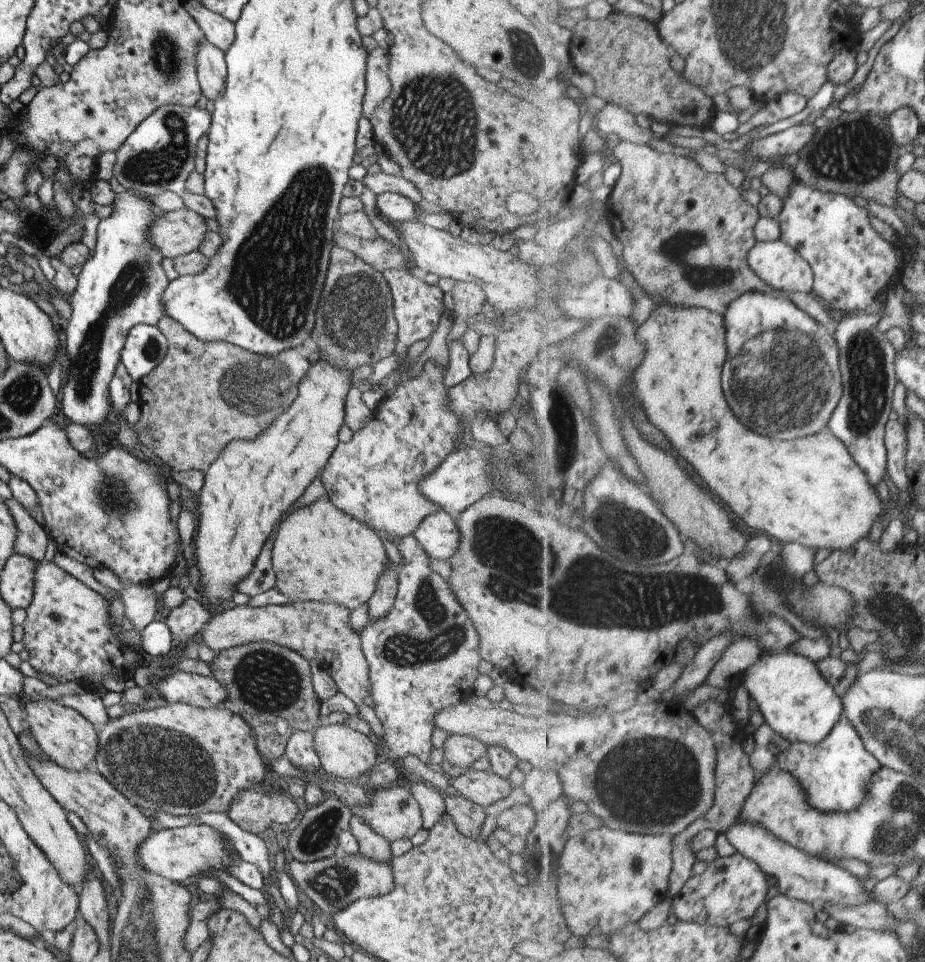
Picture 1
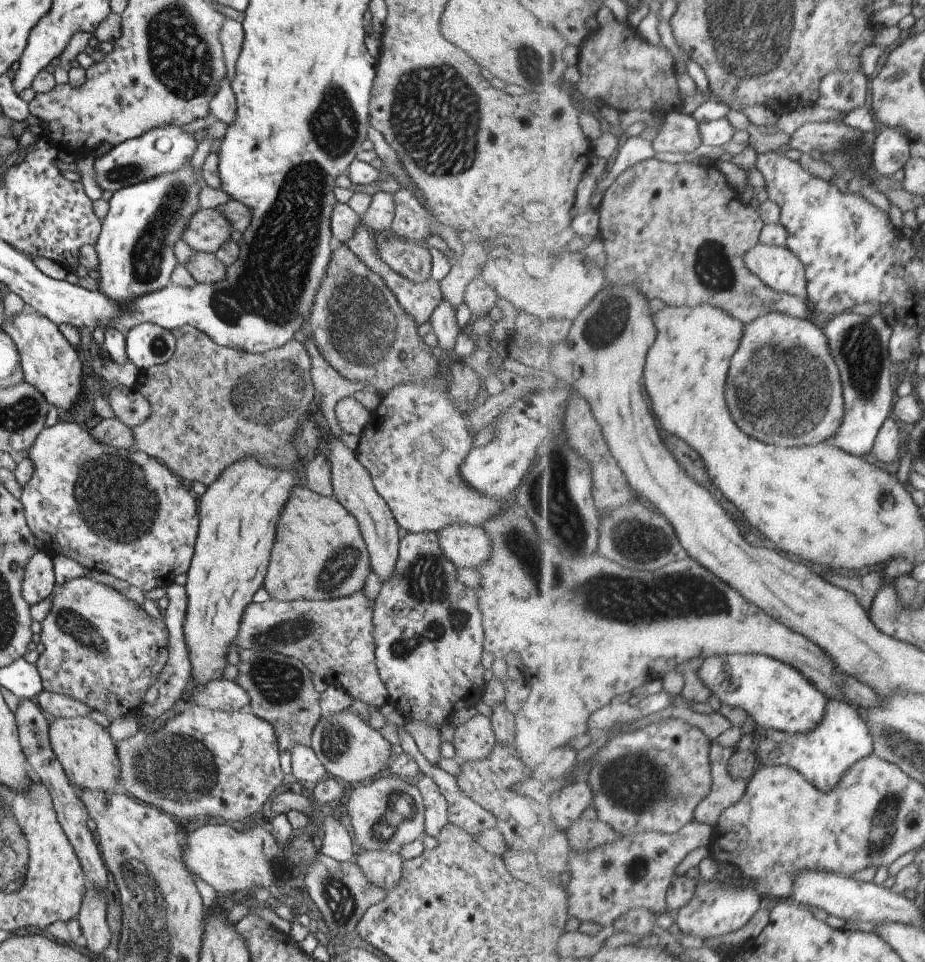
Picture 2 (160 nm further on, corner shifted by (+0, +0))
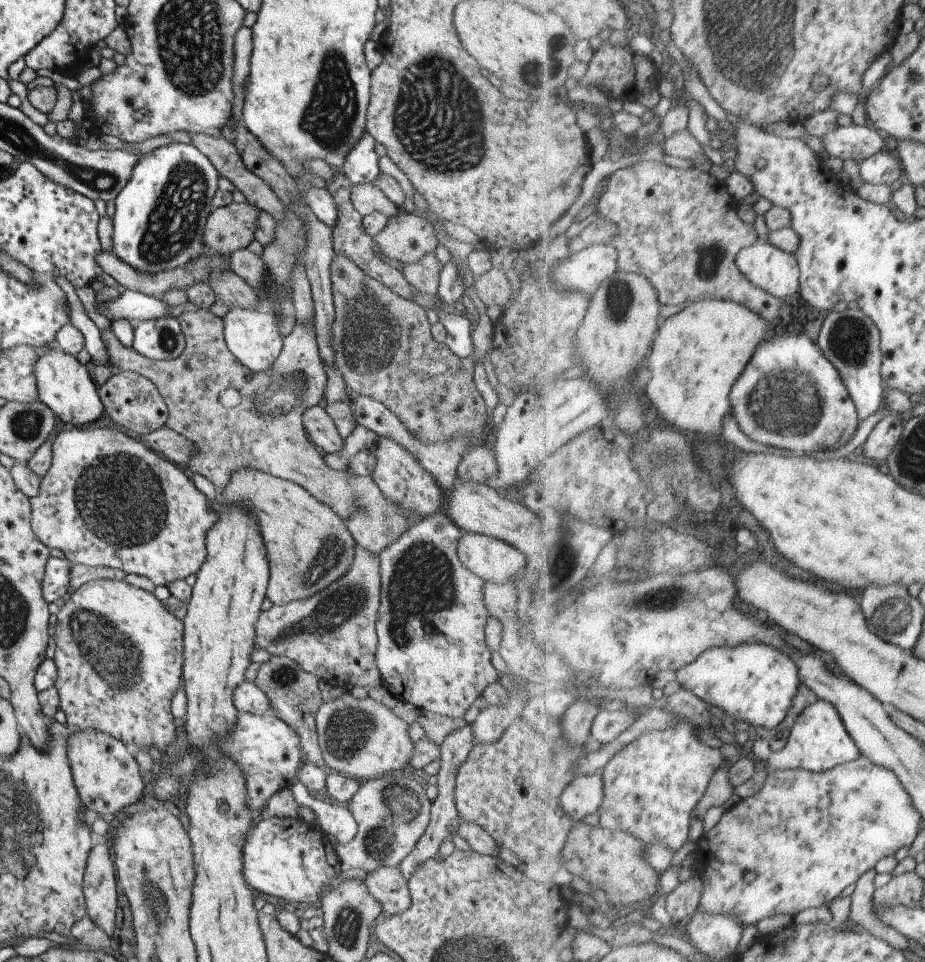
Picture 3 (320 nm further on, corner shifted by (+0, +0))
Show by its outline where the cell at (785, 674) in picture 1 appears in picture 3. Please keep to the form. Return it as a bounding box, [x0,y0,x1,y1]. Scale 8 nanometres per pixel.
[676,642,802,730]

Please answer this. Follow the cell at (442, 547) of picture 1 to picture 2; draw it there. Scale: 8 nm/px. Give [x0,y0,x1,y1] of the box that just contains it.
[436,524,492,569]

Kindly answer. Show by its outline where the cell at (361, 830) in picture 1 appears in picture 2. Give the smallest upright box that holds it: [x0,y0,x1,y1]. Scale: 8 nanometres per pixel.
[353,850,402,893]

